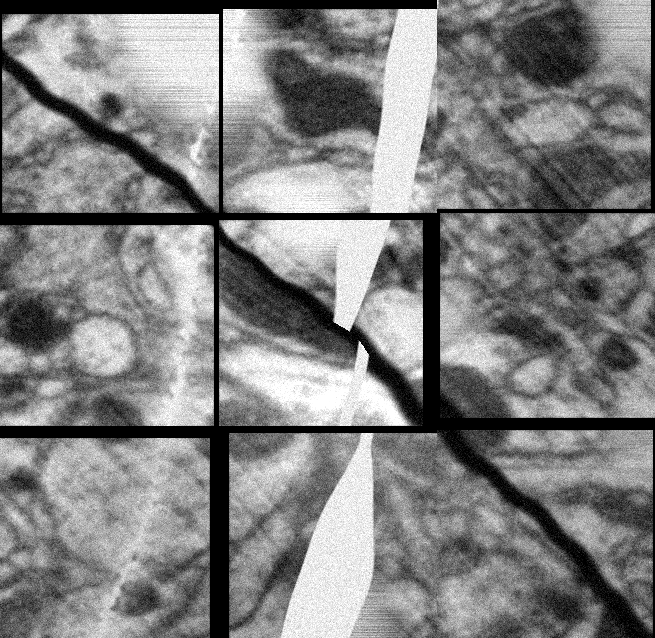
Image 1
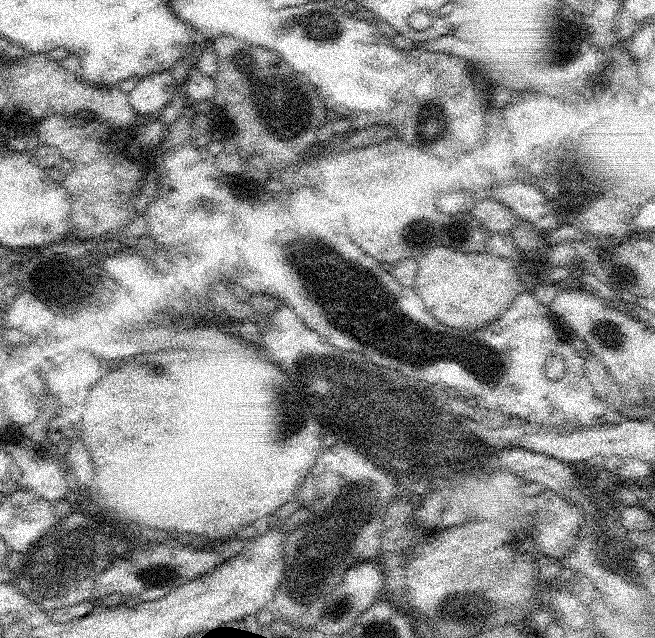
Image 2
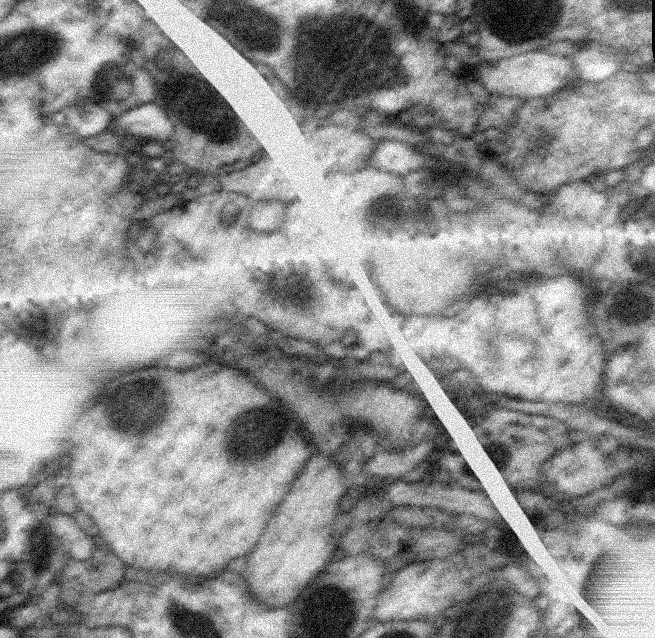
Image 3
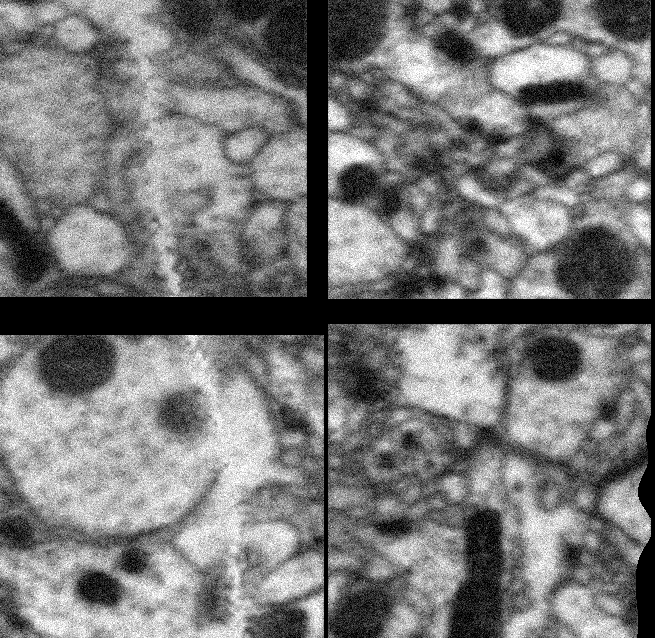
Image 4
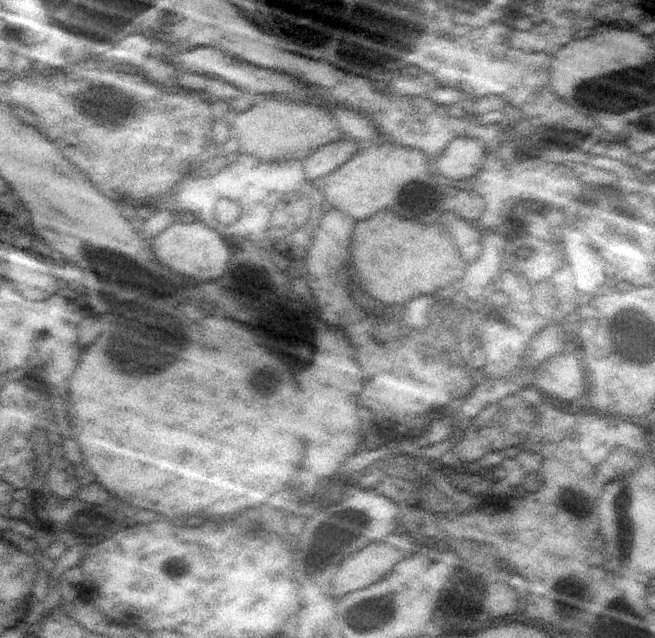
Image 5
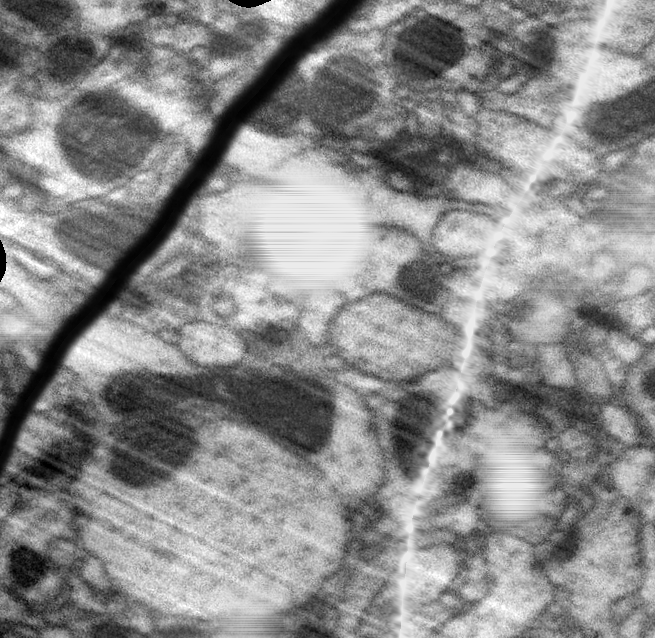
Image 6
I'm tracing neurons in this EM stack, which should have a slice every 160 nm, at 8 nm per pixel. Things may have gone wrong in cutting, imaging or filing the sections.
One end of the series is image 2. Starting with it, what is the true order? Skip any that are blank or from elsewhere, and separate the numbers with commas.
2, 1, 3, 4, 5, 6

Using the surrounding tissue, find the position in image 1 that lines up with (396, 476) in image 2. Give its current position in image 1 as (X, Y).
(418, 487)

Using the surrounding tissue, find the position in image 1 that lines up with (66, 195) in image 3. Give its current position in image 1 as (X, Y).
(84, 194)

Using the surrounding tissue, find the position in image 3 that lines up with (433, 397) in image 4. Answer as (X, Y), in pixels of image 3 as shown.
(521, 384)

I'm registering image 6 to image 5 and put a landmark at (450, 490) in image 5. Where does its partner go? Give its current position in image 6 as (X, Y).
(493, 544)

